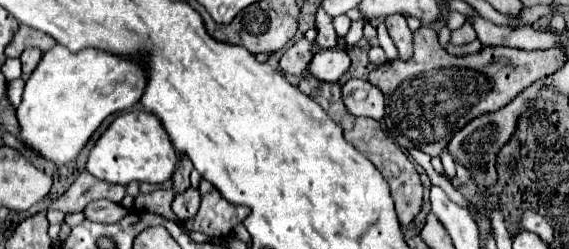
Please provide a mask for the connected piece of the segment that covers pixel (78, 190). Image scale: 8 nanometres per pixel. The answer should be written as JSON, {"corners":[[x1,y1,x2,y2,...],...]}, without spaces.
{"corners":[[83,170,77,180,71,184,71,188,57,198,51,208,61,210,65,214,71,212,83,212,83,208,97,198,107,198,111,202,121,202,123,196,127,194,127,186,121,184,107,184,103,180,97,180,95,176,91,176,87,170]]}

